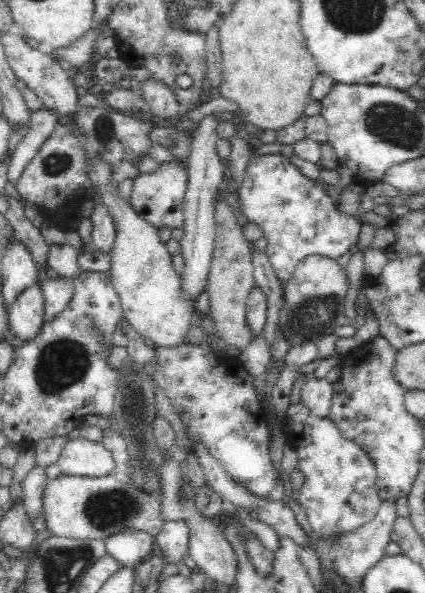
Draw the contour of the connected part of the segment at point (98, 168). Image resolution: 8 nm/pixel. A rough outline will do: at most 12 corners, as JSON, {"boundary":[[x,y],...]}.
{"boundary":[[87,164],[117,229],[110,274],[125,320],[156,350],[194,316],[158,230]]}

